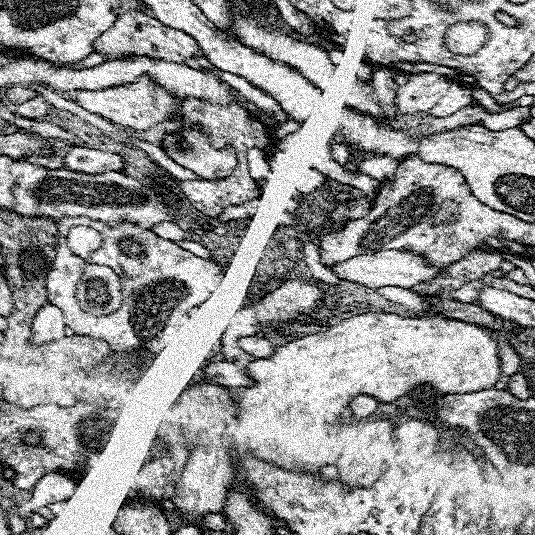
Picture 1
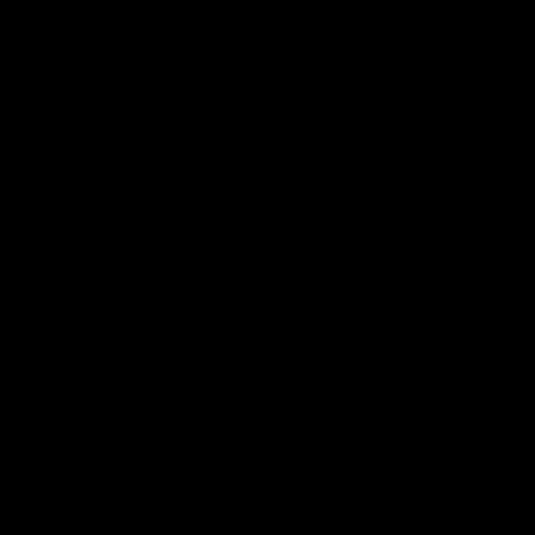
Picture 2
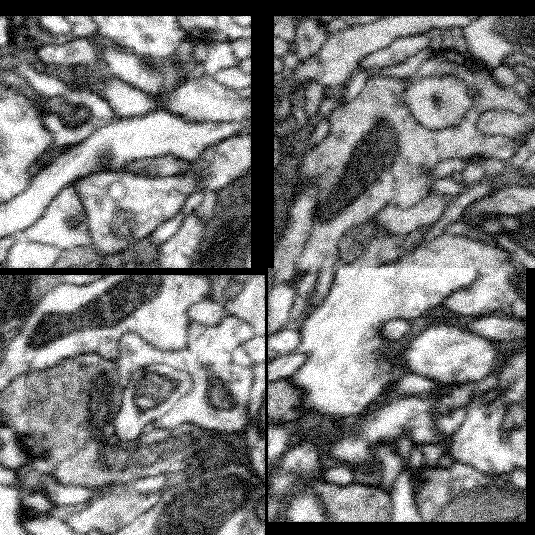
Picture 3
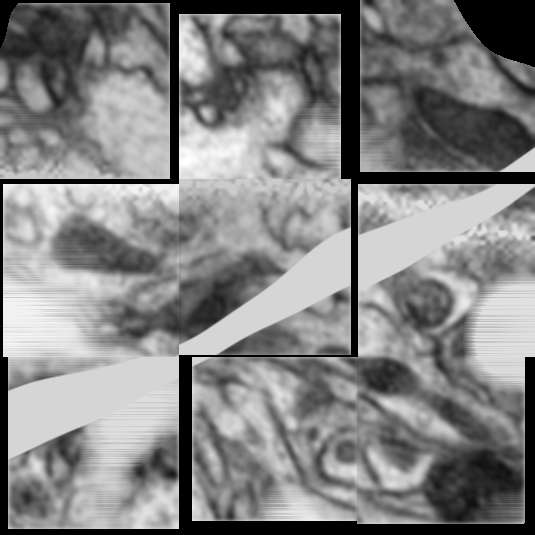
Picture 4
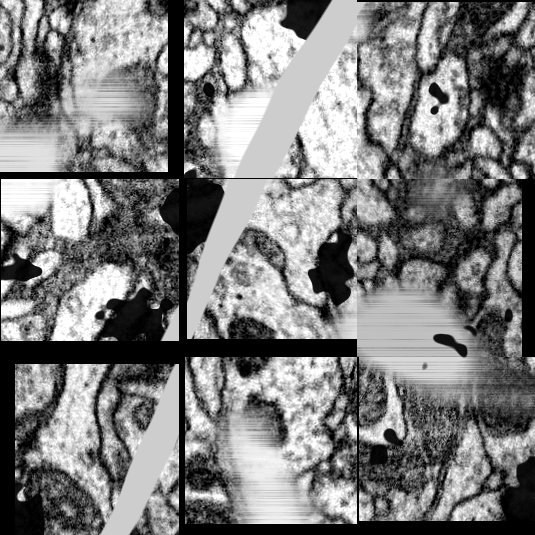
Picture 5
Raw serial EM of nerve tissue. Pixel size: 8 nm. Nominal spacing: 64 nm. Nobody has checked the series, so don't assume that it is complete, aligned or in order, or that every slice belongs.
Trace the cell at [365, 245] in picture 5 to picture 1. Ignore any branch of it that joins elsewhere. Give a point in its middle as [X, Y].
[260, 347]

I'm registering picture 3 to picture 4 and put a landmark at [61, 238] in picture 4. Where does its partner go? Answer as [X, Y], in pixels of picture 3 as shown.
[399, 129]

